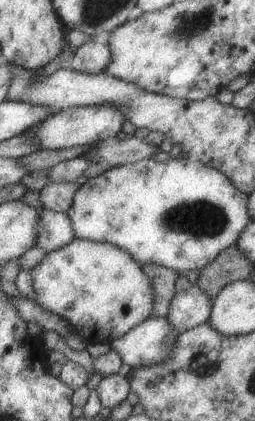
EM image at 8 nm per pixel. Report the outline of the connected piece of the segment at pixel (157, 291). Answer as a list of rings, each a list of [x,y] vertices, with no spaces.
[[[144,264],[142,267],[148,280],[152,282],[154,288],[154,308],[150,318],[166,318],[170,308],[170,300],[175,296],[175,284],[179,277],[179,272],[158,266],[158,264]]]

